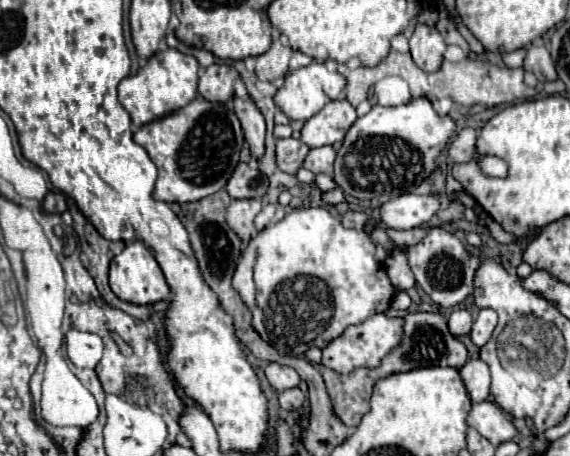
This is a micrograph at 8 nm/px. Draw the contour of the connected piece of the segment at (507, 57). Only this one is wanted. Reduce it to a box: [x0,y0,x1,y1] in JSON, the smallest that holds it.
[502,50,526,68]

